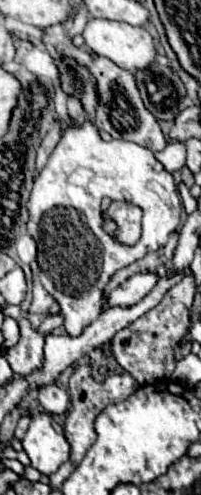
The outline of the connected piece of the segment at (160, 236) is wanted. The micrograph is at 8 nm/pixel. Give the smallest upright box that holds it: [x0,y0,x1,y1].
[27,119,181,337]

